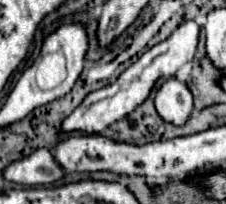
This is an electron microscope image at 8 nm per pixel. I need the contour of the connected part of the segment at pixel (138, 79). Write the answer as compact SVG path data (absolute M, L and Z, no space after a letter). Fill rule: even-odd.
M182 22L174 34L156 44L154 48L150 48L146 54L142 54L128 70L124 70L118 80L106 88L100 88L96 92L90 92L82 104L62 122L60 132L84 132L84 134L102 134L110 124L122 120L124 116L128 116L132 110L136 110L150 94L150 90L154 88L154 84L160 78L172 78L186 62L190 62L194 58L198 46L198 26L196 22Z

